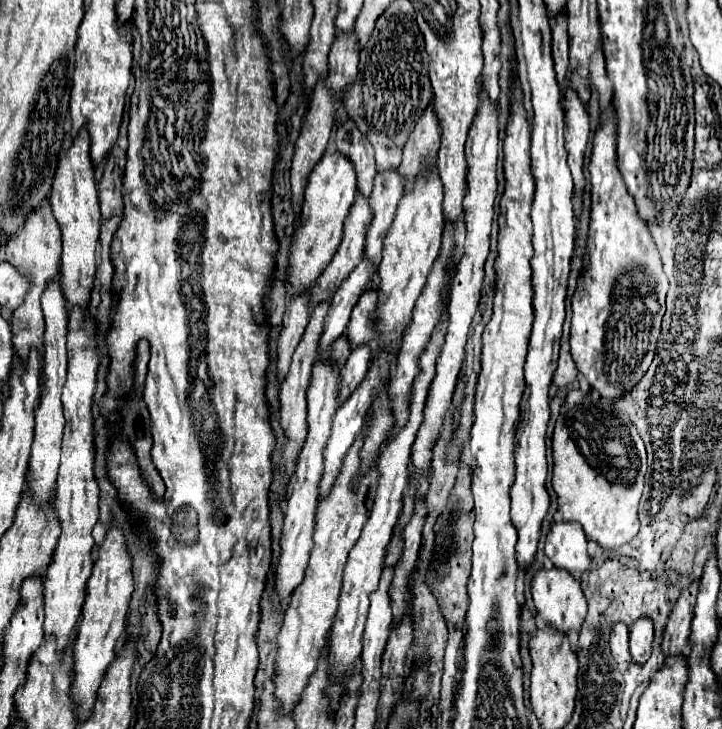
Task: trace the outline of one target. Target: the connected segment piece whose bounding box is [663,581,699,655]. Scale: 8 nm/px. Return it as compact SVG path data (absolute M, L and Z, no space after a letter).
M693 581L677 603L673 605L673 611L667 619L667 629L663 637L663 651L665 655L679 655L683 653L683 647L687 645L689 633L691 633L691 619L693 619L693 607L695 607L695 597L699 591L699 581Z

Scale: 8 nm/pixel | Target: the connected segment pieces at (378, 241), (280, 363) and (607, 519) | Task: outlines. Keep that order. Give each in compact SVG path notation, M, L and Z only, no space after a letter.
M397 169L375 175L375 187L369 199L371 221L367 225L365 235L365 259L369 259L371 265L379 265L381 261L383 237L393 223L395 209L401 197L403 197L403 177L397 173Z
M309 293L297 295L291 299L291 303L287 303L287 311L283 317L283 329L277 339L277 379L279 381L285 379L289 365L291 365L291 355L305 333L305 327L309 321L309 313L305 313L307 299L309 299Z
M579 389L567 393L553 433L551 485L557 495L559 517L563 517L563 521L551 523L545 537L545 555L553 565L579 577L589 569L587 537L603 549L617 549L637 535L637 505L647 471L645 457L645 445L629 415L619 413L611 401L593 389L587 395Z

